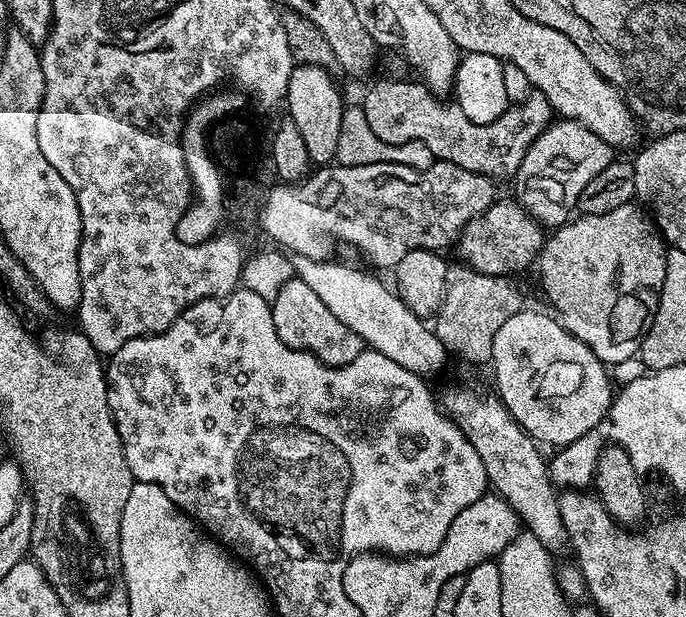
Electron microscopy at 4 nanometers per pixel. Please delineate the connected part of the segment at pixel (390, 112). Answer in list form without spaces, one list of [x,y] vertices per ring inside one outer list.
[[[380,80],[364,96],[362,107],[366,121],[378,138],[392,144],[408,142],[422,142],[430,150],[430,154],[446,162],[454,162],[454,166],[462,166],[462,170],[470,170],[474,174],[488,176],[493,182],[501,182],[515,177],[518,166],[526,158],[526,150],[543,132],[550,127],[554,120],[554,113],[550,102],[539,94],[526,98],[526,102],[513,104],[494,122],[475,124],[460,113],[460,107],[454,102],[445,102],[434,95],[423,82],[411,84],[408,80]]]

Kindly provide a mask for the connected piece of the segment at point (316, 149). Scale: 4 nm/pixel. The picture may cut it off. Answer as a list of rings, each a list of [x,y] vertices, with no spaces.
[[[302,64],[293,67],[288,83],[287,119],[292,120],[294,126],[298,126],[298,134],[302,134],[302,142],[306,142],[308,159],[316,166],[328,166],[336,160],[339,131],[342,130],[343,114],[346,109],[346,102],[340,97],[340,92],[332,81],[332,74],[327,68]]]

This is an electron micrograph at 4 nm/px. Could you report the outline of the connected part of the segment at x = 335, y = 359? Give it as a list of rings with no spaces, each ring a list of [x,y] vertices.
[[[293,278],[282,286],[282,290],[271,300],[272,317],[274,318],[274,330],[278,330],[278,338],[286,342],[286,346],[297,348],[303,352],[313,352],[324,364],[329,364],[332,368],[341,368],[358,354],[366,351],[366,345],[350,326],[345,326],[343,322],[338,322],[334,314],[330,314],[330,309],[322,303],[322,298],[306,286],[306,282]]]

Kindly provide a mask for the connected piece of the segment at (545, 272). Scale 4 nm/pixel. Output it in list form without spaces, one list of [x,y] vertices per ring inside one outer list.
[[[635,203],[623,204],[618,206],[618,210],[610,210],[606,214],[577,215],[555,229],[545,239],[544,249],[538,257],[540,284],[552,303],[551,311],[564,329],[574,334],[574,338],[586,342],[599,360],[611,366],[622,362],[622,358],[639,353],[644,333],[650,330],[658,310],[662,282],[666,278],[667,257],[666,241],[647,211]]]

